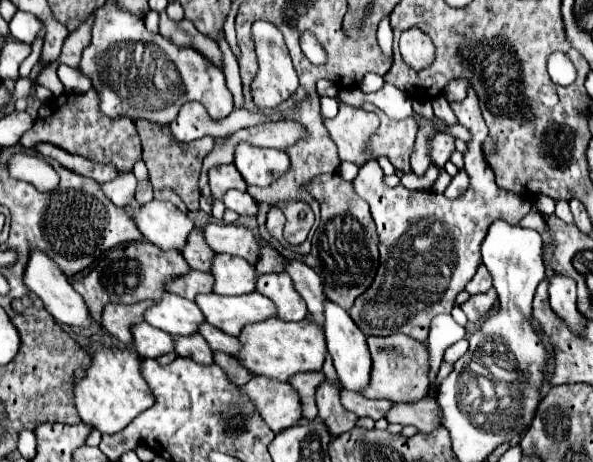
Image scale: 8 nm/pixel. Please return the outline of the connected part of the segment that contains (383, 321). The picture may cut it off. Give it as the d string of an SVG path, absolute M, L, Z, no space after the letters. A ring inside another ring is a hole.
M469 87L467 99L451 103L459 123L473 135L463 155L464 169L469 175L469 189L457 199L447 199L435 191L409 191L403 185L387 187L383 183L383 171L377 161L367 161L353 187L369 207L379 233L379 269L371 287L355 299L349 315L365 337L387 337L403 333L419 343L427 343L431 319L441 313L451 313L457 293L461 293L467 281L481 265L479 245L487 235L489 225L495 219L503 219L517 225L529 211L531 201L519 195L511 195L499 189L495 173L487 167L483 155L483 143L489 135L481 117L475 91ZM439 259L439 261L429 261Z

